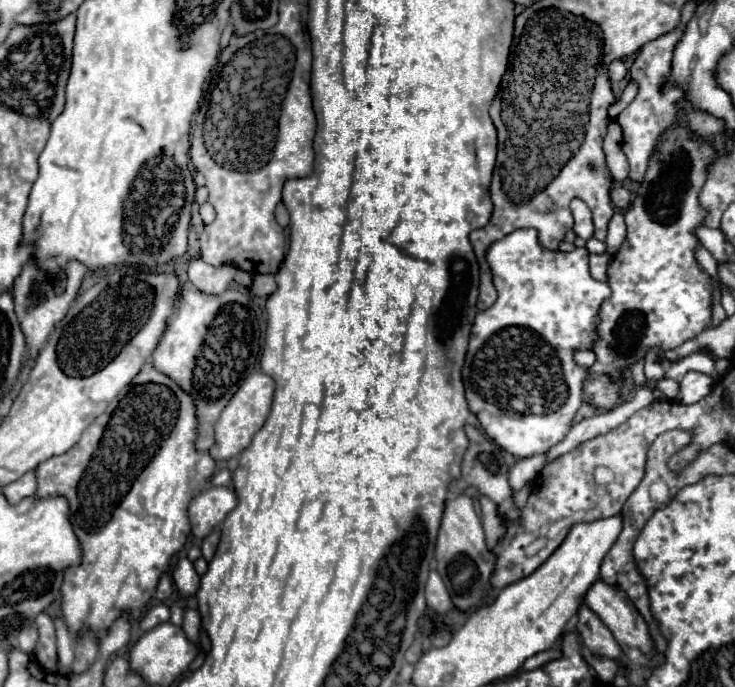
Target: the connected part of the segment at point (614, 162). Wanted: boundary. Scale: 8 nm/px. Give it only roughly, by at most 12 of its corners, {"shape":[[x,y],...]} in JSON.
{"shape":[[612,119],[604,155],[616,181],[628,177],[628,159],[620,147],[622,129]]}

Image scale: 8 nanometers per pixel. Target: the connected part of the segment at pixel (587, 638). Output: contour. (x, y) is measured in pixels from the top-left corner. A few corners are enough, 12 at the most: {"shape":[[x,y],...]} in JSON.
{"shape":[[584,603],[576,631],[594,655],[620,657],[610,629]]}

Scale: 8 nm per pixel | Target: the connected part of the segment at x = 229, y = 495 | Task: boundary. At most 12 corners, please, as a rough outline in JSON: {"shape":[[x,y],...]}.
{"shape":[[210,487],[190,505],[192,533],[204,539],[236,507],[236,493]]}

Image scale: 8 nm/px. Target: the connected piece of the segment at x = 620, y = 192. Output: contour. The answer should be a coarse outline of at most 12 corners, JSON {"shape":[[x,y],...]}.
{"shape":[[614,183],[610,201],[616,209],[628,209],[632,197],[626,187]]}

